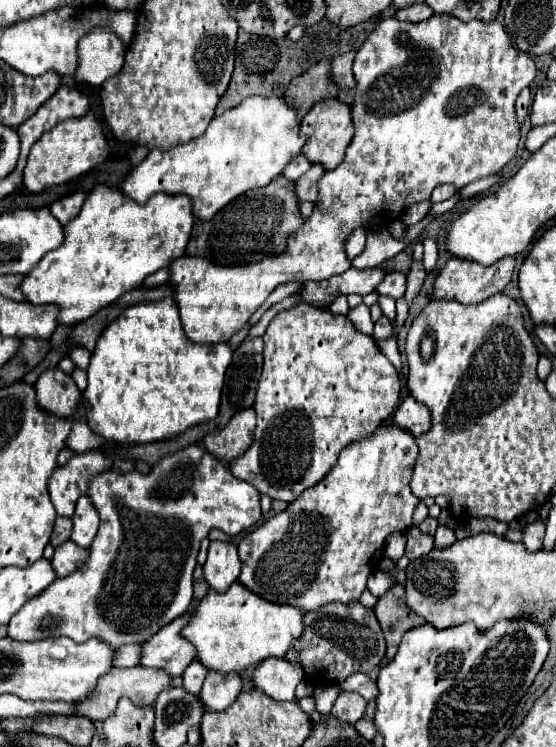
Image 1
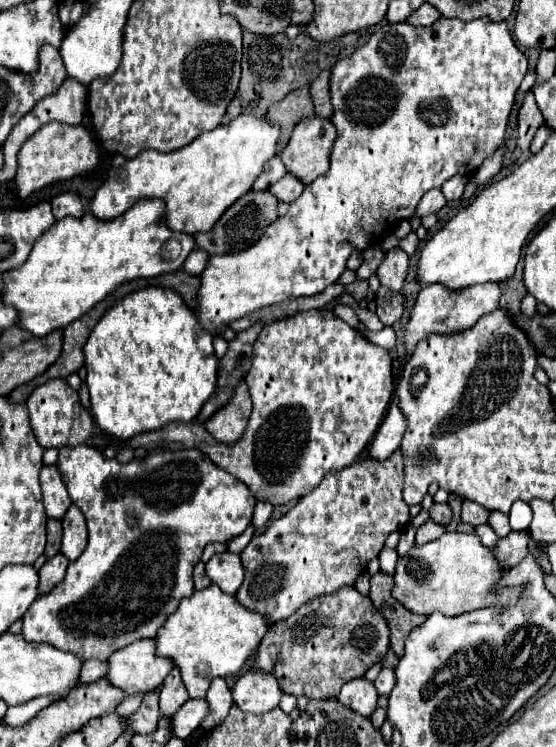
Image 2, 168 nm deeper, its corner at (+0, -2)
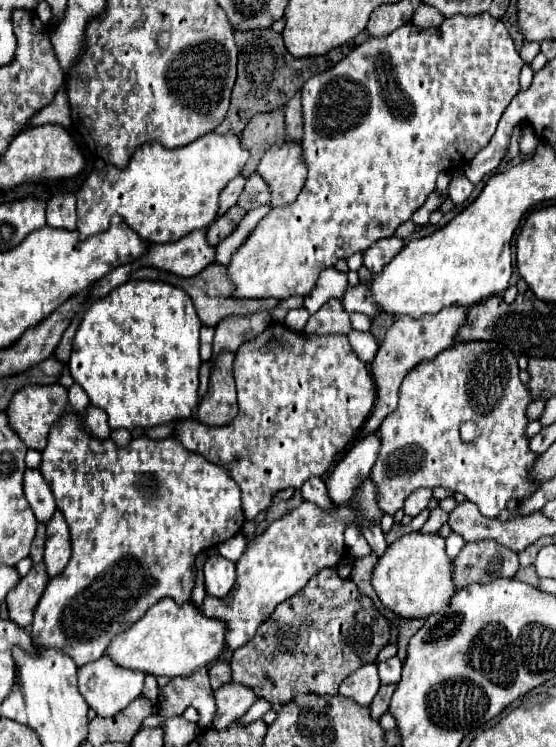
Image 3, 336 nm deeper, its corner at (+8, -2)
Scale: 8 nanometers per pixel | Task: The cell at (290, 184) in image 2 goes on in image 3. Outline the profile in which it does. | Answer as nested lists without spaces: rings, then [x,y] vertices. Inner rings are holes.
[[[253,172],[245,182],[245,188],[237,200],[237,206],[245,208],[245,210],[253,210],[263,204],[269,204],[269,198],[271,198],[271,192],[269,192],[267,184],[263,182],[263,178],[259,174]]]

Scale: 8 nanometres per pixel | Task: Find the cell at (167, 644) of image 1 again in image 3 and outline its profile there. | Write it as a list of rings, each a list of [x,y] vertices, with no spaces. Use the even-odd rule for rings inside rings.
[[[103,656],[101,660],[95,660],[87,666],[77,668],[77,680],[79,680],[79,692],[87,700],[89,708],[93,708],[95,714],[101,718],[111,718],[117,712],[121,712],[123,708],[127,708],[141,694],[145,674],[119,668],[107,656]]]

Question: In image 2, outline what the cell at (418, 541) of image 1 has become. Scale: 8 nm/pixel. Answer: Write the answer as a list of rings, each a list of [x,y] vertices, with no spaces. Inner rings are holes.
[[[427,520],[419,530],[417,530],[417,536],[415,536],[415,546],[423,546],[435,538],[439,538],[441,534],[445,532],[445,526],[441,524],[435,524],[433,520]]]

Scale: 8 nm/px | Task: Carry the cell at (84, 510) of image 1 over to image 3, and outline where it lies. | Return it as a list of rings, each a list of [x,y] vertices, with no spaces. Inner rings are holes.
[[[57,510],[53,518],[47,522],[47,542],[43,554],[43,562],[49,578],[55,578],[59,572],[63,572],[63,568],[69,562],[69,556],[71,556],[69,528],[63,514]]]

